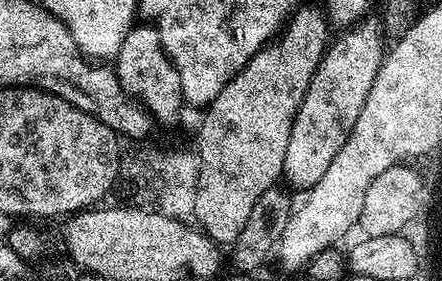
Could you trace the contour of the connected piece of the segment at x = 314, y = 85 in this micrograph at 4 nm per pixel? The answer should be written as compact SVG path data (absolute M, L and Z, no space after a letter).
M366 24L352 27L330 41L323 61L309 82L309 90L305 90L293 130L289 130L289 146L285 149L283 162L282 179L295 188L309 190L321 182L325 170L329 170L329 162L333 162L341 146L345 146L357 122L357 114L361 114L361 106L365 106L365 98L383 65L385 43L379 38L378 30Z

